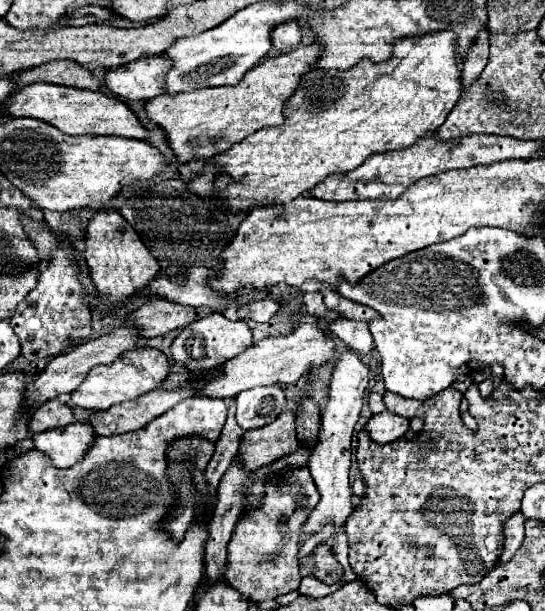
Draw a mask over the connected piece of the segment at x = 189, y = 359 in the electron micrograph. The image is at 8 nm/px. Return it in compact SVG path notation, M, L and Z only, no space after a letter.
M213 312L189 326L185 326L179 336L171 344L171 358L175 362L185 364L191 372L203 372L211 370L215 366L221 366L225 360L231 360L233 356L241 354L253 344L251 328L245 320L229 320L219 312Z

